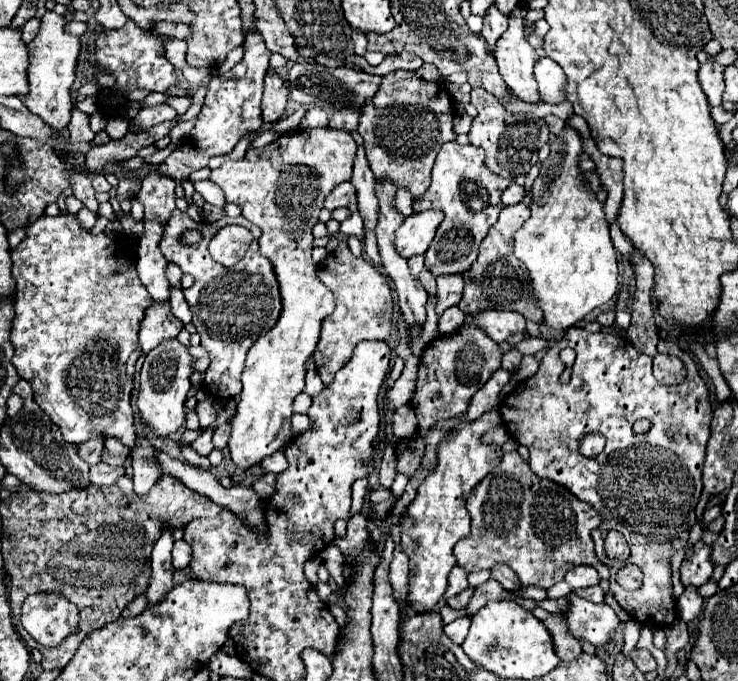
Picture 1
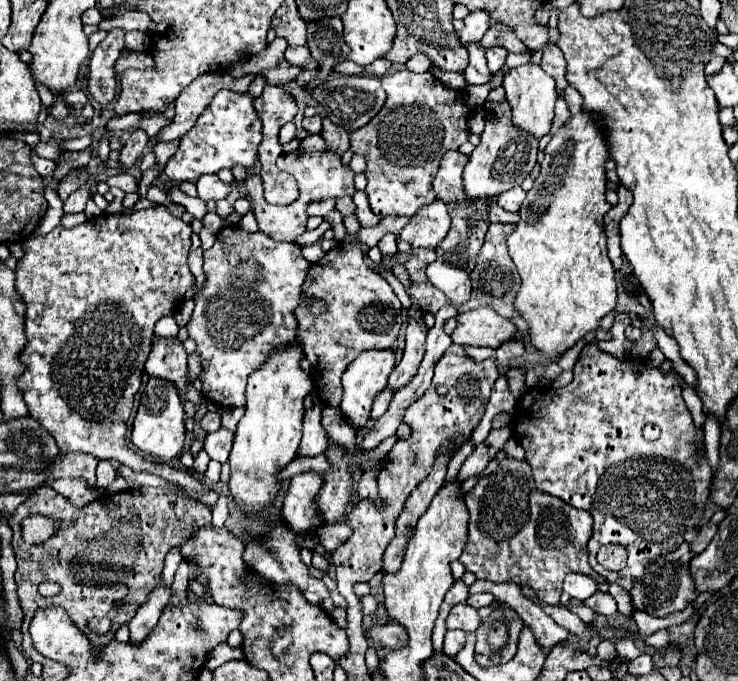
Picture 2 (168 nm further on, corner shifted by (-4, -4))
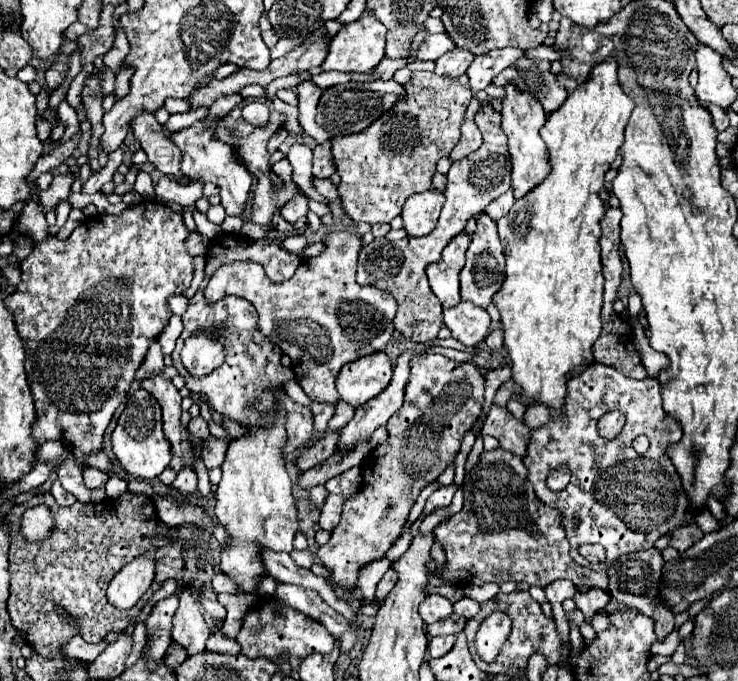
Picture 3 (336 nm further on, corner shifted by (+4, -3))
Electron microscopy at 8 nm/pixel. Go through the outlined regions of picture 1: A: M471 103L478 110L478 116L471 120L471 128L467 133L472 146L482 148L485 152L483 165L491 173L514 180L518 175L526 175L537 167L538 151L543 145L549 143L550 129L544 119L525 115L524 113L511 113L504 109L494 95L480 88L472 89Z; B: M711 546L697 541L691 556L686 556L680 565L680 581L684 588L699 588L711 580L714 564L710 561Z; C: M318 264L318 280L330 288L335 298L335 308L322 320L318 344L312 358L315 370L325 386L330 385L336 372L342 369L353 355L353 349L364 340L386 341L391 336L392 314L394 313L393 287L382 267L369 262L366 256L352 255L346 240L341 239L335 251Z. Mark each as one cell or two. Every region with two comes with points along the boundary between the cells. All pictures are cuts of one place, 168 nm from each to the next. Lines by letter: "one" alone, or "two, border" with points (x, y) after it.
A: one
B: one
C: one

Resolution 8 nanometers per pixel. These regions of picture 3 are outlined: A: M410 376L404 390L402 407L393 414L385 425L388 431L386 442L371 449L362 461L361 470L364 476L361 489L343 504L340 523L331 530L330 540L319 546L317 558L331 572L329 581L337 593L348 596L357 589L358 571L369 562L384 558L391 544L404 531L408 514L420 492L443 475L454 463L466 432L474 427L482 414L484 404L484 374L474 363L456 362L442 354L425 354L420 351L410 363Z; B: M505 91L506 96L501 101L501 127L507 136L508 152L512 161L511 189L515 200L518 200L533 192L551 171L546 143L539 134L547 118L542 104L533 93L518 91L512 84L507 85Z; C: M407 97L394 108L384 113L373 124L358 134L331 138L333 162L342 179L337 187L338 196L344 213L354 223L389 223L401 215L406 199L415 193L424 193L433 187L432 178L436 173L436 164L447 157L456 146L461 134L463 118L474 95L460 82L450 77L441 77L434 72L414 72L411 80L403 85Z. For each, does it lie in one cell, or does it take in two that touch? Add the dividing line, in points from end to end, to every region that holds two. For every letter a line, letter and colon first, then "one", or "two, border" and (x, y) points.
A: one
B: one
C: one

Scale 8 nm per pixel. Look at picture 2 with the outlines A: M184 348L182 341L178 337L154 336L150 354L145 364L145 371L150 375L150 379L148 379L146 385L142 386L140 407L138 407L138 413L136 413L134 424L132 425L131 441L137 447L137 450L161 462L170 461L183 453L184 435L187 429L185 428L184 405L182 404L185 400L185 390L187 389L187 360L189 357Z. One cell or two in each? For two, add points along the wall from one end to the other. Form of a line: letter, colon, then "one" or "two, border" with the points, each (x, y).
A: two, border (150, 378), (157, 376), (170, 380), (175, 384), (177, 393), (183, 400)

